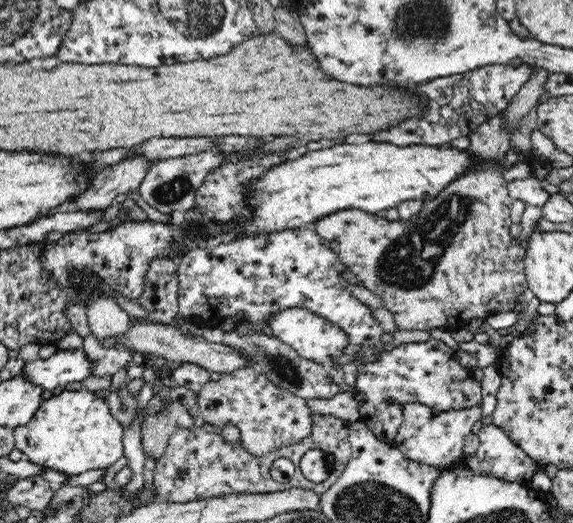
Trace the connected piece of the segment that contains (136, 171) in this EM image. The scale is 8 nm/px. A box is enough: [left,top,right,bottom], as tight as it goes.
[73,155,170,222]

